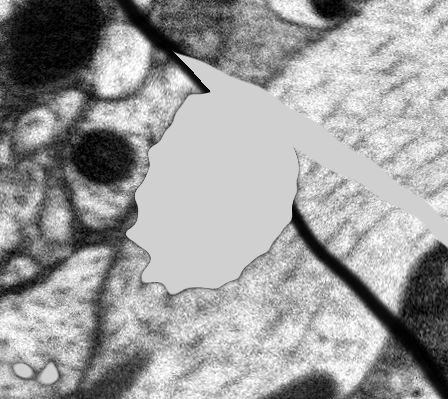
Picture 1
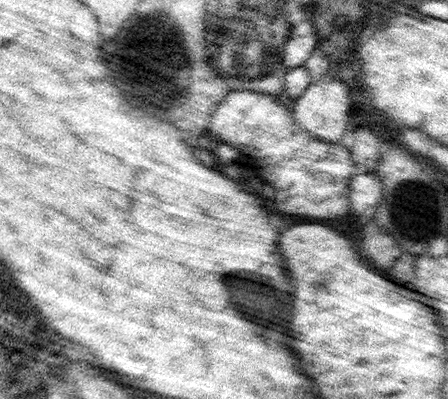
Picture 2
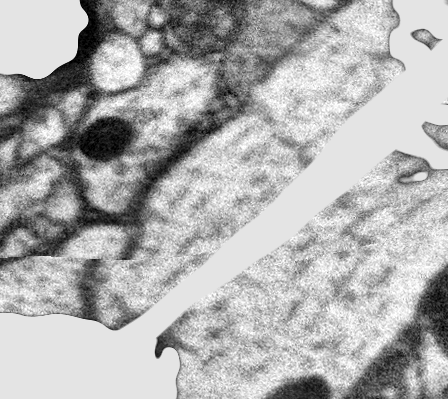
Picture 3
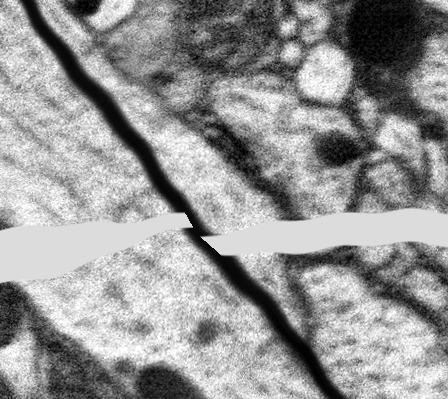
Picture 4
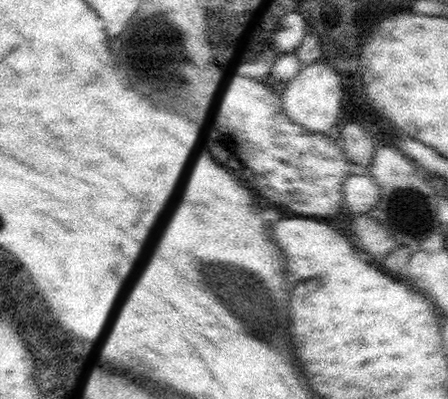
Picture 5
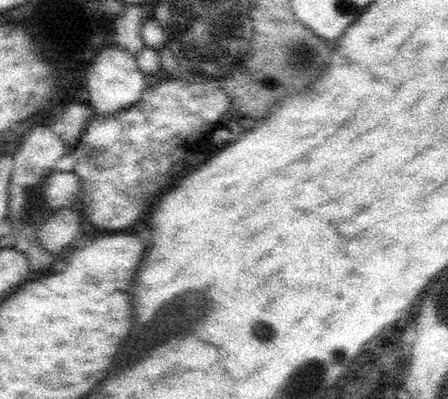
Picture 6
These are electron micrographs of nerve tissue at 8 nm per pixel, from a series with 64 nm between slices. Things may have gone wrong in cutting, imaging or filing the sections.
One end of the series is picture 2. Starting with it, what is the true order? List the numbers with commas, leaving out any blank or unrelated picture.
2, 5, 6, 4, 3, 1

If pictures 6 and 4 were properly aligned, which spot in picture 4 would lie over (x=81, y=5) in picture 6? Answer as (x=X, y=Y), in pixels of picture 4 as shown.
(x=360, y=3)

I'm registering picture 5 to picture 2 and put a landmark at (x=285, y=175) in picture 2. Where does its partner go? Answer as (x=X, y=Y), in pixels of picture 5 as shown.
(x=264, y=165)

